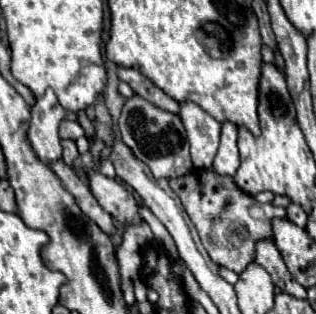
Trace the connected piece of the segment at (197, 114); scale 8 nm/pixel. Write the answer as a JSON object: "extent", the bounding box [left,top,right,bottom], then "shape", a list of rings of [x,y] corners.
{"extent":[179,102,221,170],"shape":[[[193,102],[181,104],[179,116],[187,130],[187,140],[191,144],[191,158],[195,168],[209,170],[219,148],[221,124]]]}

